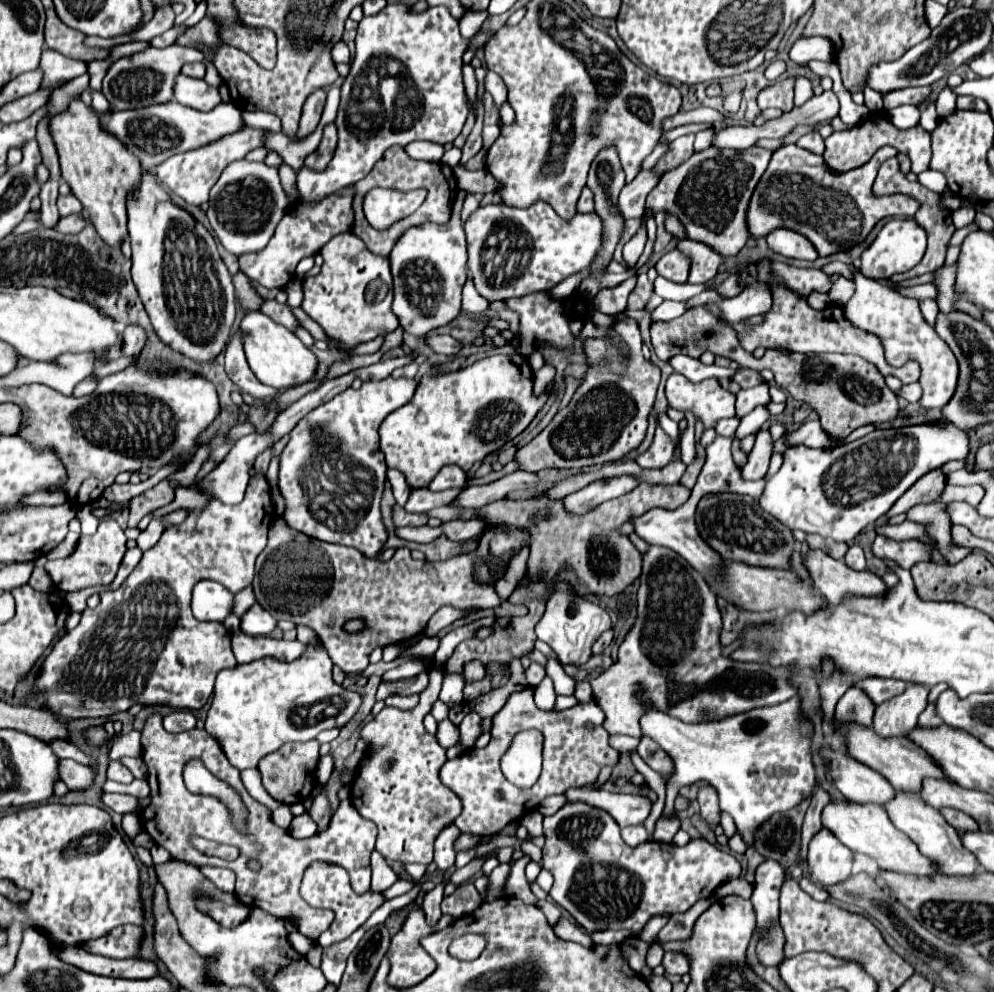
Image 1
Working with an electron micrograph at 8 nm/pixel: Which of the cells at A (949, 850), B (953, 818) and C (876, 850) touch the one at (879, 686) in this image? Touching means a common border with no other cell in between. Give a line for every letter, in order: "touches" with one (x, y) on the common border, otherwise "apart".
A: apart
B: apart
C: apart

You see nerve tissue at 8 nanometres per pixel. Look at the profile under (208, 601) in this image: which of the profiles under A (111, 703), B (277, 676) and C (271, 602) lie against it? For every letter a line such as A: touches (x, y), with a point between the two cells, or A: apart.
A: touches (191, 599)
B: apart
C: apart

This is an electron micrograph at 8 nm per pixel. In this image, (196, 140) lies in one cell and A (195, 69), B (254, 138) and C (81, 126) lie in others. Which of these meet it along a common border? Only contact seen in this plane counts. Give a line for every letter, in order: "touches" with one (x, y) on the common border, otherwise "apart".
A: apart
B: touches (201, 147)
C: touches (122, 143)

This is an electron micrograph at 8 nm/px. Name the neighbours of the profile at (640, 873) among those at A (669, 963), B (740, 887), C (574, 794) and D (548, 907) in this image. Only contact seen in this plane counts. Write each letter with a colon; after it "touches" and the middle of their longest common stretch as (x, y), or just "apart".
A: apart
B: touches (725, 882)
C: touches (598, 809)
D: touches (558, 905)

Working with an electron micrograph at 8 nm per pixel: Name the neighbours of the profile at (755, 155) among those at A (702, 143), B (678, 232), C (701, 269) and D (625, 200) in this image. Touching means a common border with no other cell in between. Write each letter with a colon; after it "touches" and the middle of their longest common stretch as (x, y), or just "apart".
A: touches (703, 149)
B: touches (680, 220)
C: touches (706, 245)
D: touches (650, 191)

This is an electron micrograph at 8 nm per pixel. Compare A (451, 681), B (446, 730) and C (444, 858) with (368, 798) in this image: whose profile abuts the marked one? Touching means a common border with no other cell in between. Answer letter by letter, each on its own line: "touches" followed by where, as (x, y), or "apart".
A: touches (441, 684)
B: touches (439, 742)
C: touches (436, 838)

